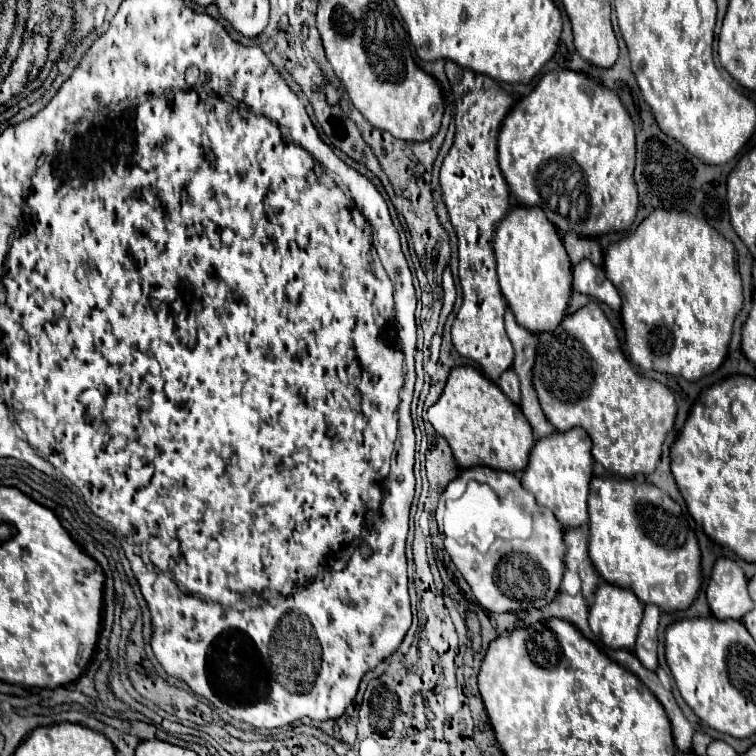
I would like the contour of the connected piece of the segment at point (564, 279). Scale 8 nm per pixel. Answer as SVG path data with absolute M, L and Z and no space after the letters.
M524 206L512 208L496 230L494 254L500 290L516 322L534 334L556 328L564 320L572 296L572 264L544 210Z

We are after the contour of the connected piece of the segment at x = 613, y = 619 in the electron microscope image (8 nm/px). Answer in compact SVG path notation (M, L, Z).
M602 584L596 594L594 594L594 604L590 606L590 628L592 632L610 648L624 648L628 652L634 650L636 638L638 638L638 626L642 622L642 614L644 614L644 604L628 590L628 588L620 588L620 586L612 586L612 584Z

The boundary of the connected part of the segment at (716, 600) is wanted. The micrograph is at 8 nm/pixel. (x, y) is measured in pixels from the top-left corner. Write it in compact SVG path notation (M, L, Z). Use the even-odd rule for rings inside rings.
M716 560L706 596L710 610L718 620L742 620L742 616L754 608L746 584L748 580L734 560Z

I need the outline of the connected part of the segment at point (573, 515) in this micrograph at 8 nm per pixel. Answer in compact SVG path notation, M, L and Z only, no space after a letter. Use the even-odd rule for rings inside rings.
M572 428L568 432L554 432L552 436L540 438L532 452L530 462L522 474L522 486L536 496L540 506L554 512L564 528L576 528L588 524L588 484L592 480L592 440L584 428Z

